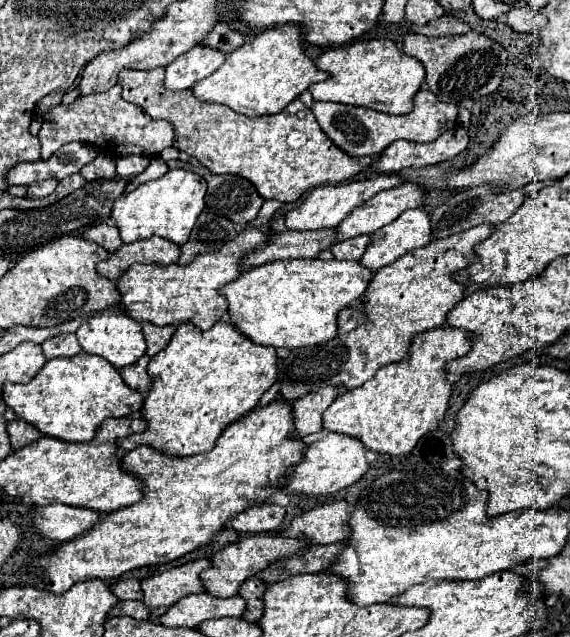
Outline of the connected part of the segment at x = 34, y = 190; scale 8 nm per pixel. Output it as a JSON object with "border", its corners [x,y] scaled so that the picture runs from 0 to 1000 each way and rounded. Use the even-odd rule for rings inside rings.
{"border":[[[68,284],[47,294],[47,306],[51,309],[79,309],[86,303],[93,303],[93,297],[100,294],[100,284]]]}

